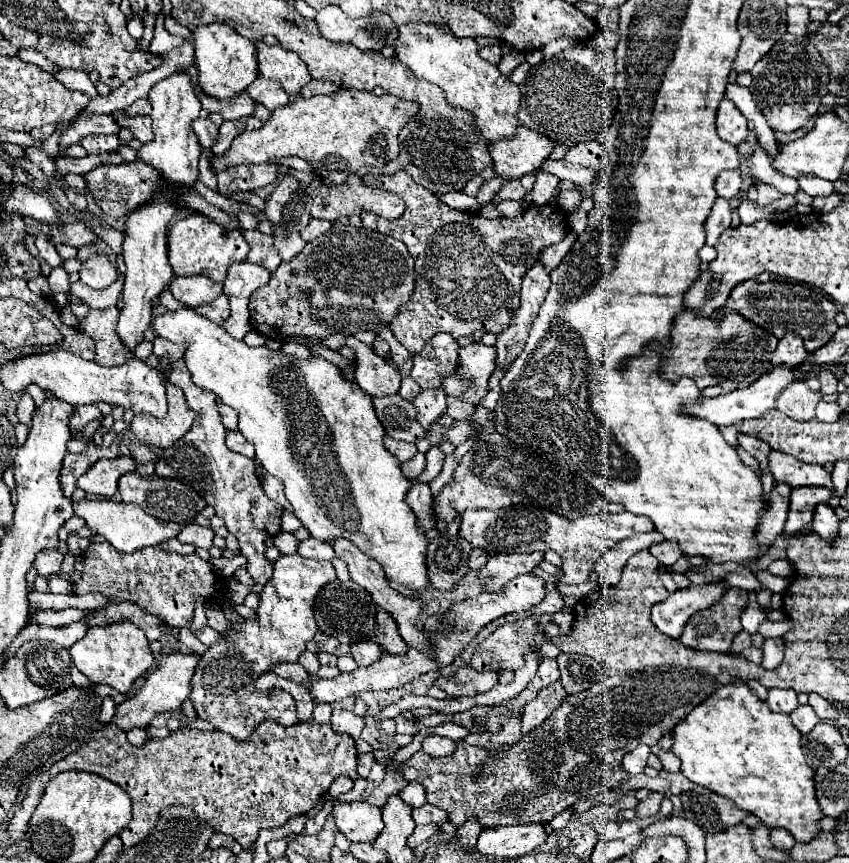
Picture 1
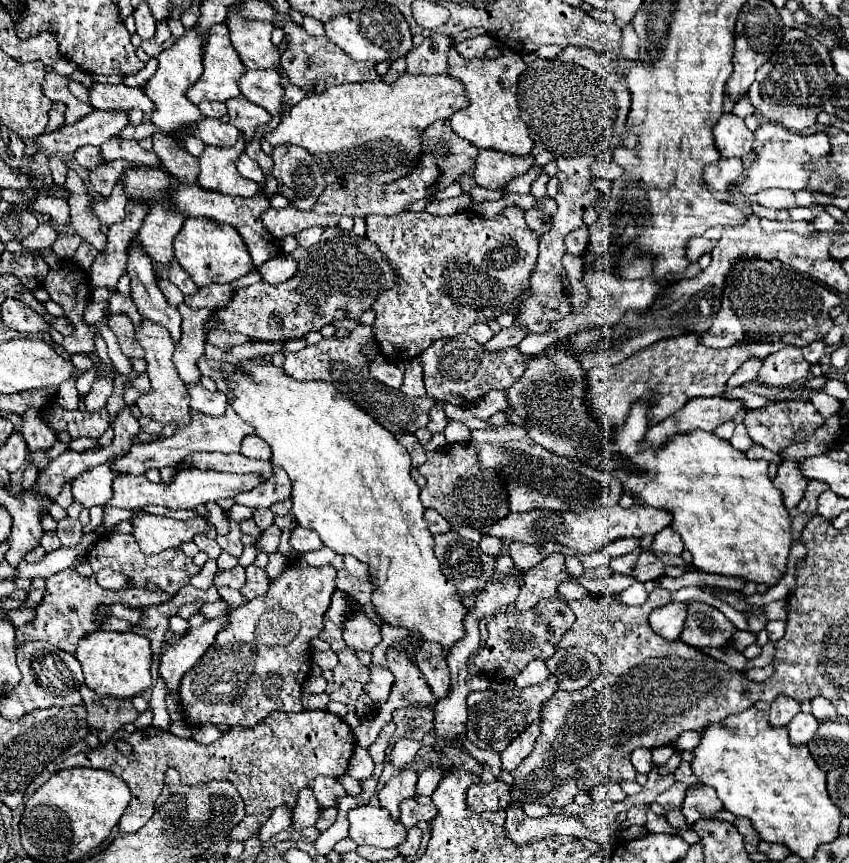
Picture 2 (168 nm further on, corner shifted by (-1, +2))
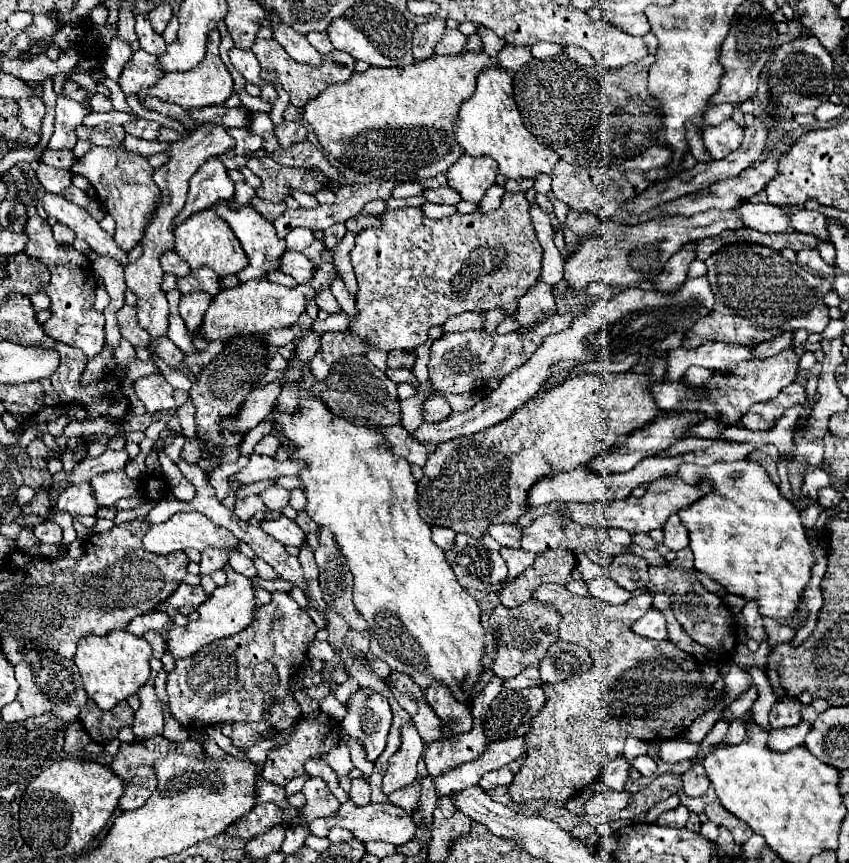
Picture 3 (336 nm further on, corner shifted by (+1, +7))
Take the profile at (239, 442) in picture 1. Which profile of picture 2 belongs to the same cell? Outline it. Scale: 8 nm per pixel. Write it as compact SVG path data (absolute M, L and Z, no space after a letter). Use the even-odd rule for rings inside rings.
M250 435L242 441L242 449L240 449L242 455L246 455L248 459L262 459L262 461L270 461L270 447L266 445L266 441L258 439L256 435Z

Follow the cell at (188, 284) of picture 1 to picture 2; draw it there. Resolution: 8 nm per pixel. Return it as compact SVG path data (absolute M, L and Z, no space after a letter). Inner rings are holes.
M172 261L170 267L168 267L168 279L184 293L184 295L192 295L198 287L196 283L190 279L190 275L180 267L178 261Z

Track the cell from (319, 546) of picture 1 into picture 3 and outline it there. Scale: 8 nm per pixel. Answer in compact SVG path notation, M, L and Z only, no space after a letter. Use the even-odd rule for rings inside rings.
M280 516L276 520L264 520L260 524L260 528L264 532L268 532L272 538L276 538L278 542L282 542L284 546L298 546L300 548L306 542L306 534L302 532L302 528L286 516Z

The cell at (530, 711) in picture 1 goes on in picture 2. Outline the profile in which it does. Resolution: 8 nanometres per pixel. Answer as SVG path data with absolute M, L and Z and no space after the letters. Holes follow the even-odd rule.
M532 723L526 731L522 731L522 733L508 745L508 749L500 755L500 759L502 759L502 769L504 769L504 771L508 771L508 773L514 771L514 769L530 755L532 745L534 745L538 733L540 733L540 723Z

